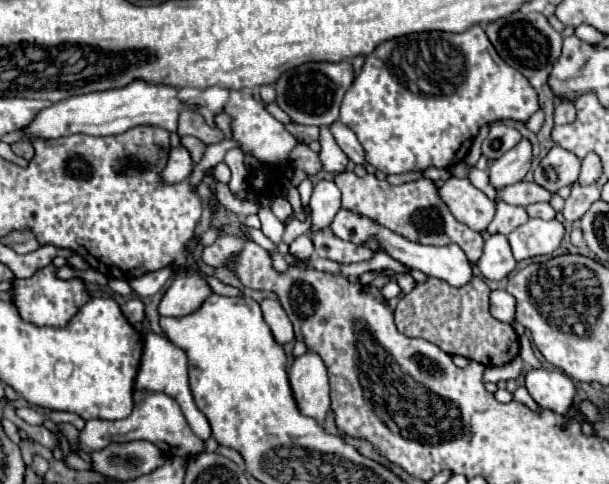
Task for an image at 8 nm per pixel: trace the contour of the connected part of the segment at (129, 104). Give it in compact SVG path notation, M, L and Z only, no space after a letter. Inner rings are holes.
M143 79L133 81L127 87L99 91L99 93L85 93L75 95L65 101L43 109L35 121L25 127L25 139L35 139L43 135L43 139L73 135L73 133L87 133L87 135L119 135L139 125L153 125L167 131L177 131L177 119L185 103L177 97L177 87L173 85L153 85Z

